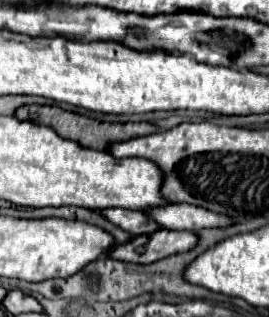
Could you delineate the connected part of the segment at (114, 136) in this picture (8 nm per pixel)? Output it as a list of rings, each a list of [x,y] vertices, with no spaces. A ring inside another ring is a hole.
[[[23,106],[23,108],[17,110],[17,116],[19,116],[19,120],[29,120],[29,122],[35,122],[35,124],[41,124],[41,126],[51,126],[59,136],[75,140],[81,146],[87,146],[87,148],[93,148],[93,150],[109,150],[111,144],[115,144],[115,142],[125,142],[125,140],[131,140],[131,138],[149,136],[149,134],[159,132],[159,128],[149,124],[149,122],[107,124],[107,122],[97,122],[97,120],[81,116],[81,114],[61,110],[57,106]]]

